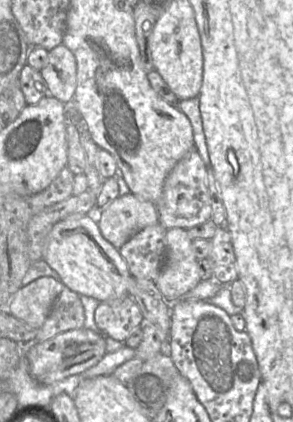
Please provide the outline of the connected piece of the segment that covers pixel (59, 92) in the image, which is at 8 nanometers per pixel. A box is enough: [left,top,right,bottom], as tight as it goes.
[40,44,77,103]

